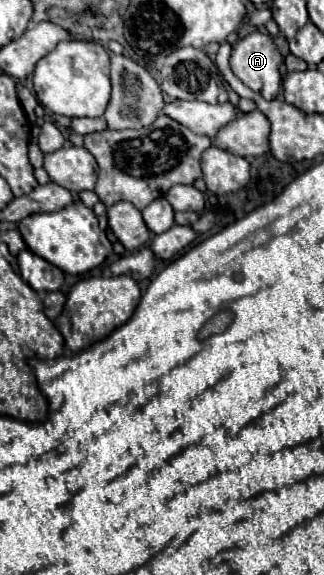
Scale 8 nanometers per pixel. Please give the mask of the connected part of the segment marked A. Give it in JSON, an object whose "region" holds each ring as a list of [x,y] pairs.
{"region":[[[255,30],[249,36],[245,36],[243,40],[239,40],[233,46],[233,52],[231,52],[231,70],[233,70],[233,74],[245,86],[249,86],[251,90],[259,92],[265,100],[277,98],[277,94],[281,90],[281,82],[283,82],[281,72],[279,72],[281,62],[283,62],[283,56],[281,56],[275,40],[269,34],[261,34],[259,30]]]}

